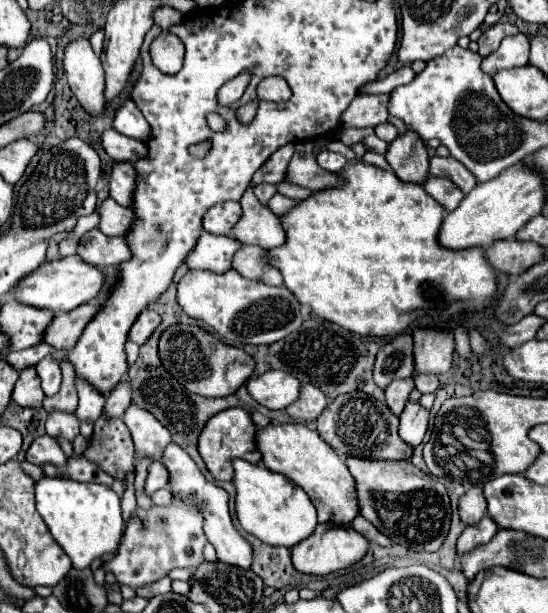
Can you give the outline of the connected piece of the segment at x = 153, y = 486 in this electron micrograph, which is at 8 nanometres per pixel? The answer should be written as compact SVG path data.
M153 462L151 468L149 468L147 482L145 482L145 494L151 496L159 488L169 488L169 478L167 478L167 470L163 468L163 464L161 462Z

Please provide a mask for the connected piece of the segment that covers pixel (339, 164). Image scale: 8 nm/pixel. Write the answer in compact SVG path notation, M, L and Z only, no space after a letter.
M325 150L325 152L321 152L321 154L317 156L317 164L319 164L323 170L339 172L339 170L347 164L347 160L345 160L345 156L341 156L341 154L337 154L337 152Z

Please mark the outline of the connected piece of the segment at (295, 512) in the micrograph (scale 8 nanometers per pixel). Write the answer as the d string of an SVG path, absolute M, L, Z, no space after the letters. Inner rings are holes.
M233 460L233 468L235 468L233 484L237 488L235 510L239 516L239 524L245 532L253 534L263 544L285 548L293 548L313 534L317 526L317 512L309 496L297 484L293 484L281 474L267 470L263 464Z

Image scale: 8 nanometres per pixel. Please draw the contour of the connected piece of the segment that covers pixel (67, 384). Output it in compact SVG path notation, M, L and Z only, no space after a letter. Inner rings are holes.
M63 358L61 362L61 370L63 370L63 382L61 388L55 396L45 398L43 408L47 412L51 410L63 410L63 412L73 412L77 408L77 390L75 390L75 368L71 368L71 364L67 364L67 360Z

